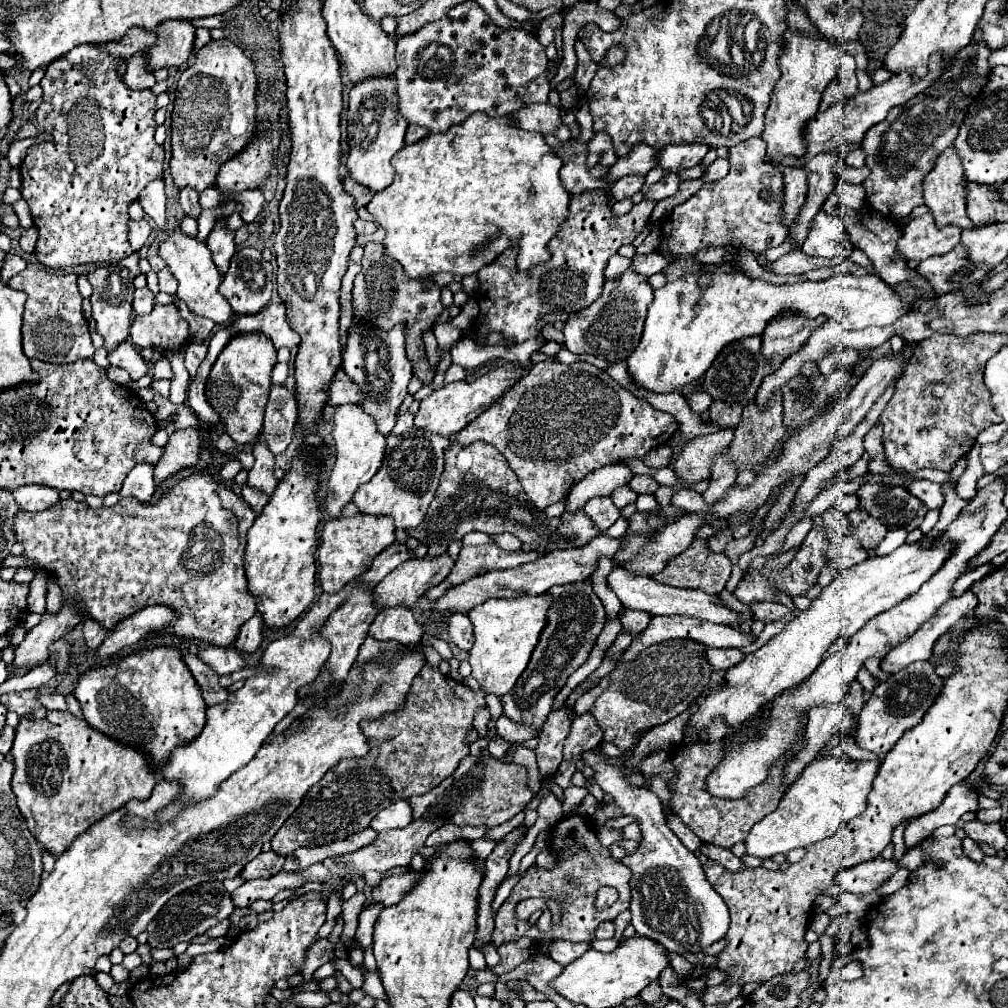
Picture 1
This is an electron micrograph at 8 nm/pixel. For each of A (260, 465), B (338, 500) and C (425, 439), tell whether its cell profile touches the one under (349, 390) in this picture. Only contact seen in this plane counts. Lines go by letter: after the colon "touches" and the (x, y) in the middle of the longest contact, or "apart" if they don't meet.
A: apart
B: touches (348, 403)
C: apart

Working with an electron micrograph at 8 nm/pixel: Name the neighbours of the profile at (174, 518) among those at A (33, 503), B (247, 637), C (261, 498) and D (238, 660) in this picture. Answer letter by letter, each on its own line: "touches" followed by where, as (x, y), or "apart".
A: touches (39, 510)
B: touches (242, 624)
C: touches (249, 505)
D: touches (219, 646)

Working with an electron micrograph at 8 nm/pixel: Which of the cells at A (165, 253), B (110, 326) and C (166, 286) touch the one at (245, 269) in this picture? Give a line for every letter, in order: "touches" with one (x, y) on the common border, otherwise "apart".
A: touches (225, 298)
B: apart
C: apart

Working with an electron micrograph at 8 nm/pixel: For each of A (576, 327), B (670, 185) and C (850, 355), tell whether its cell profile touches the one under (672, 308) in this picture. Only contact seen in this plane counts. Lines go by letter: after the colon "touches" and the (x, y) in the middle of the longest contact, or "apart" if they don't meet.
A: touches (643, 327)
B: apart
C: touches (845, 347)

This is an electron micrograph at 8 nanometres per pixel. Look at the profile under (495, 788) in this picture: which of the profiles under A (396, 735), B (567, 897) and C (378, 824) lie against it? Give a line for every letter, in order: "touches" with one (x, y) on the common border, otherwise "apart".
A: touches (441, 780)
B: apart
C: touches (411, 810)

